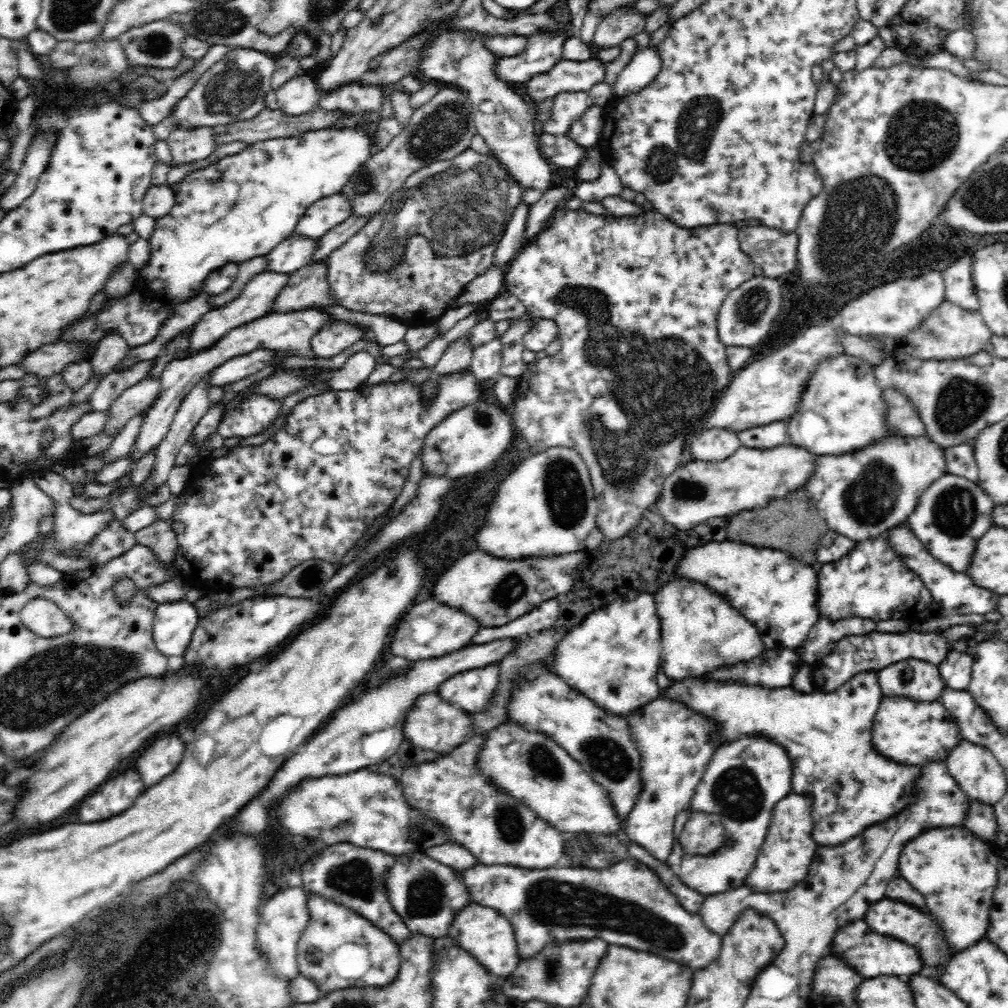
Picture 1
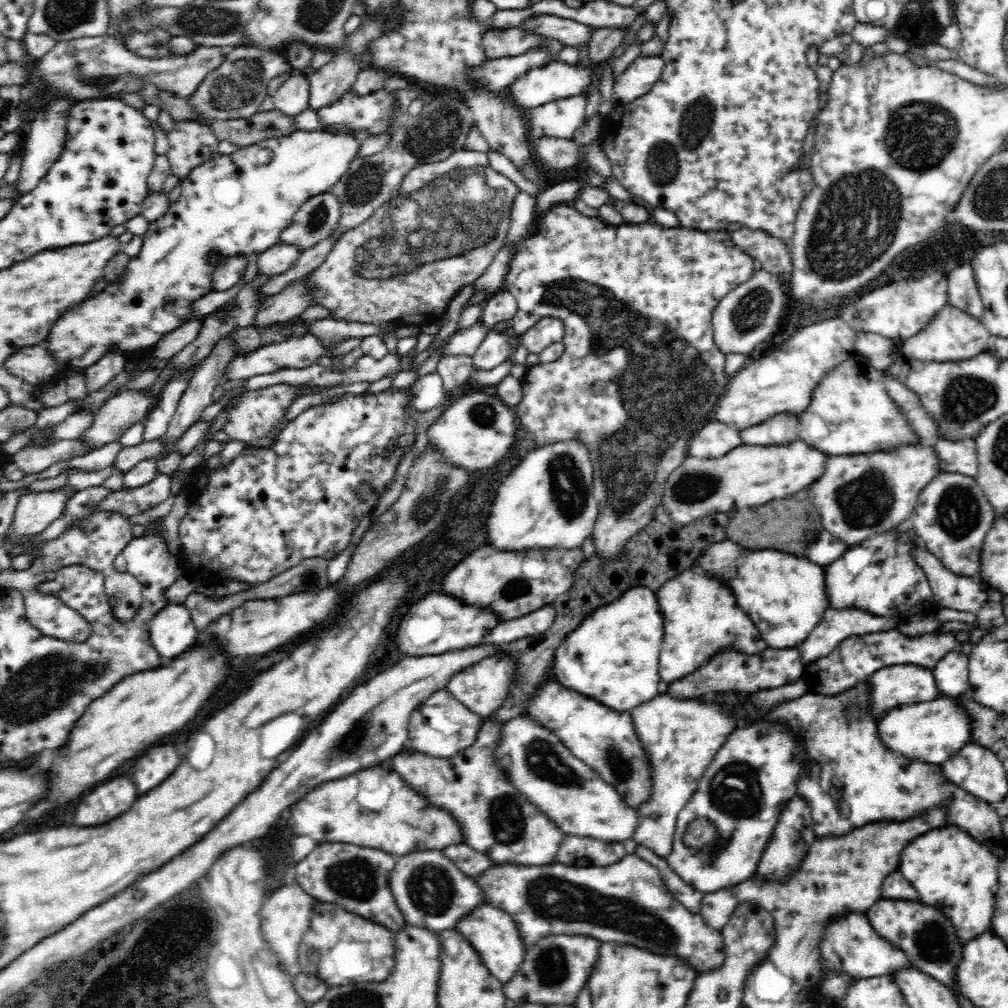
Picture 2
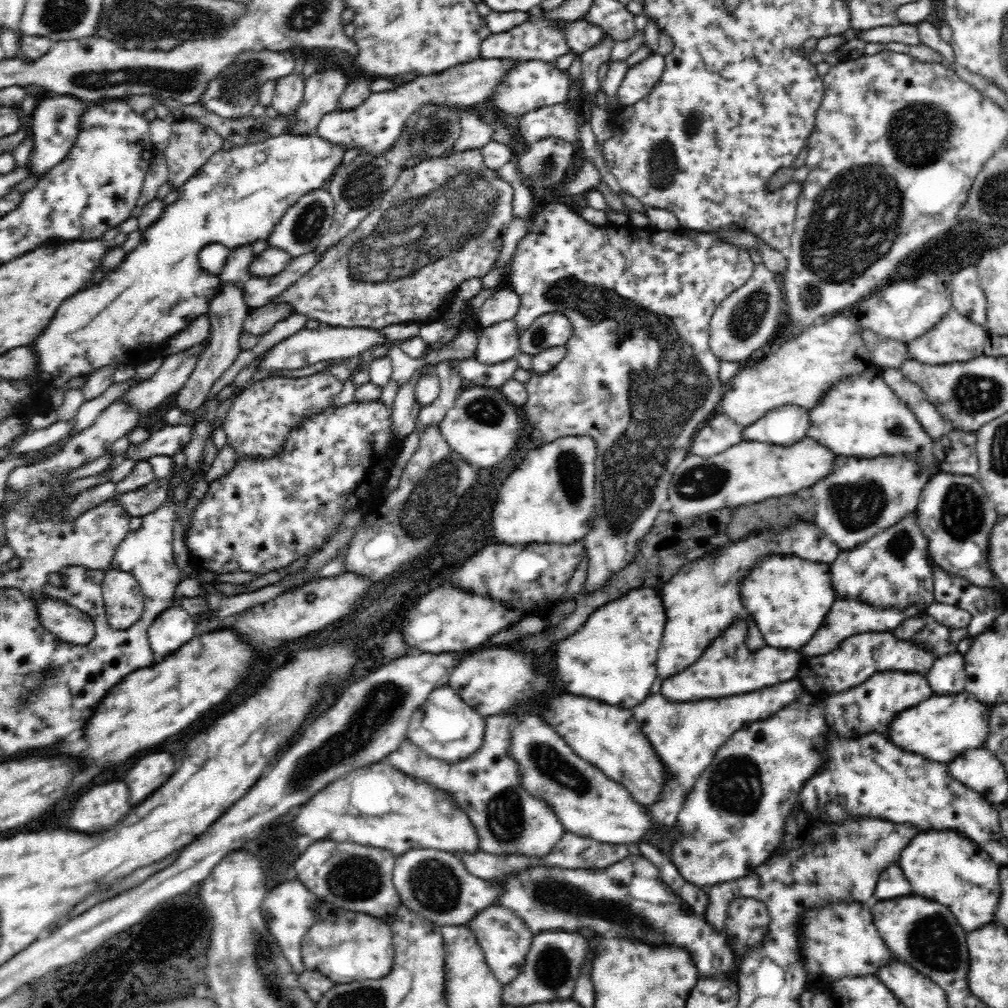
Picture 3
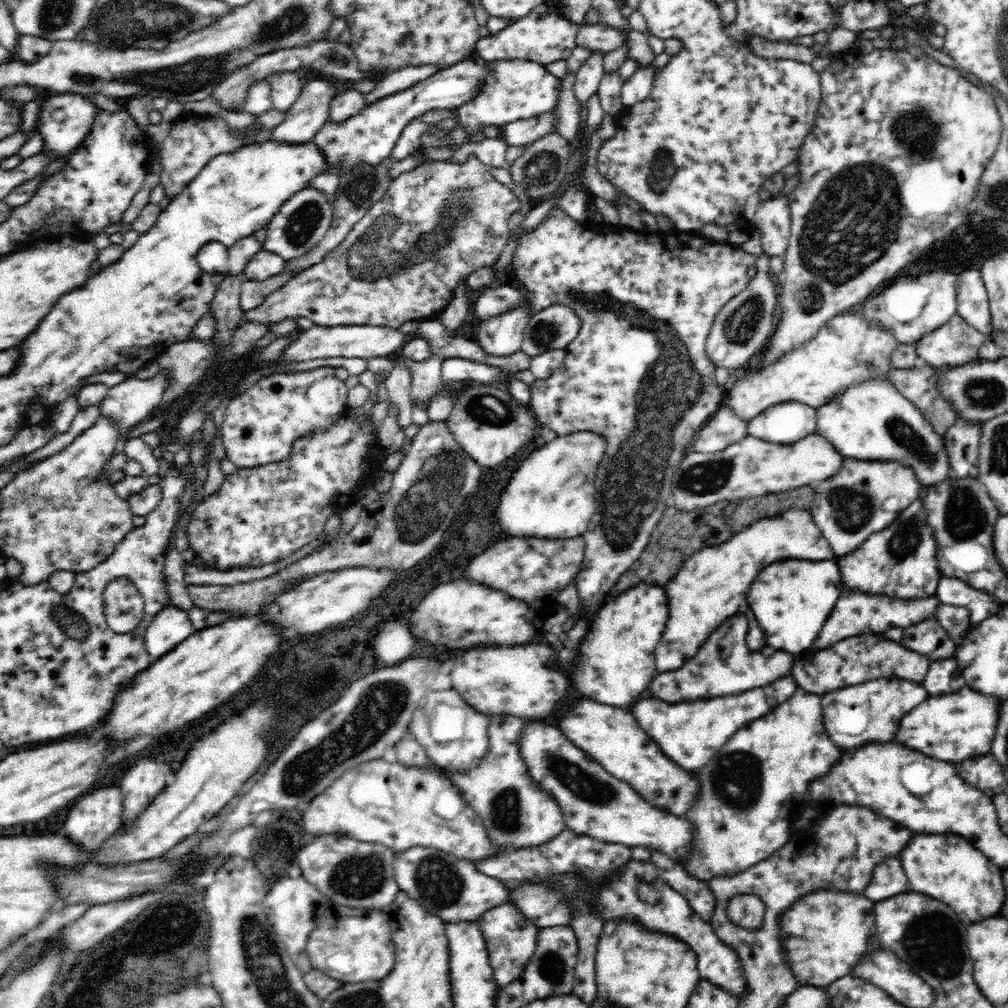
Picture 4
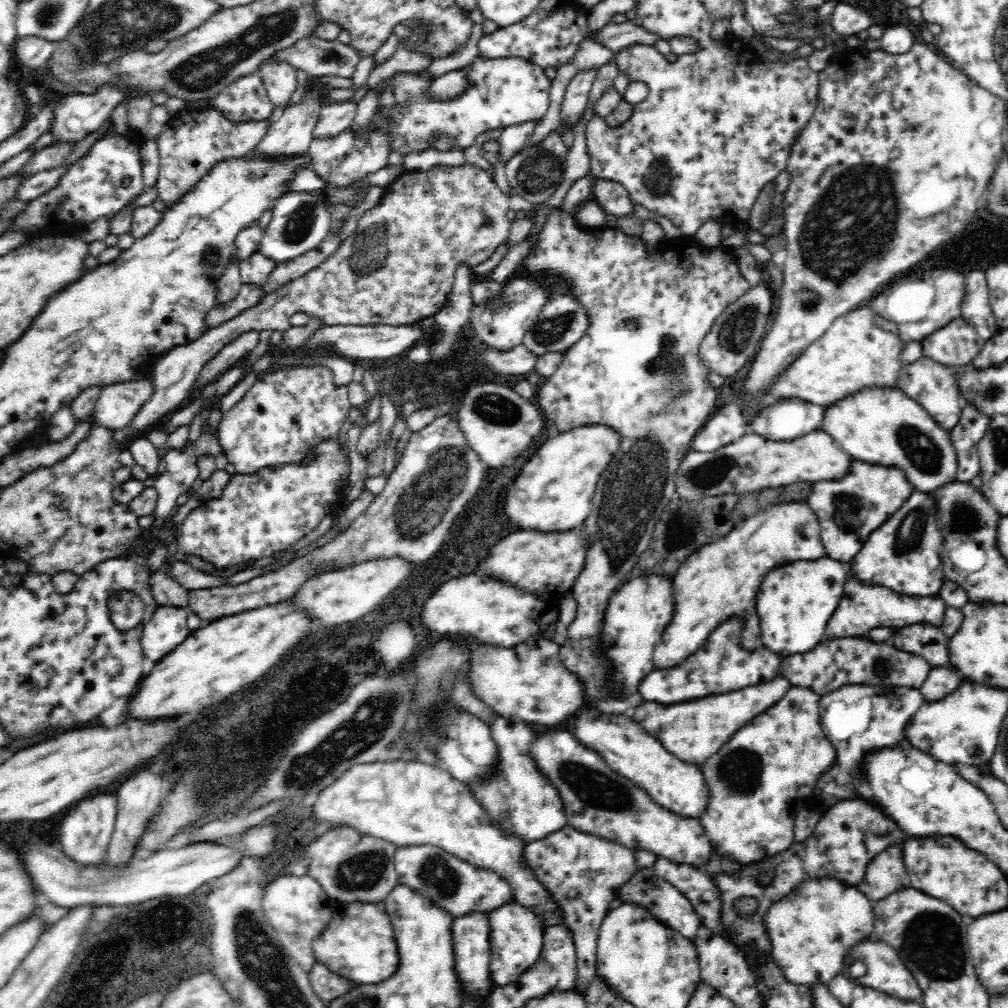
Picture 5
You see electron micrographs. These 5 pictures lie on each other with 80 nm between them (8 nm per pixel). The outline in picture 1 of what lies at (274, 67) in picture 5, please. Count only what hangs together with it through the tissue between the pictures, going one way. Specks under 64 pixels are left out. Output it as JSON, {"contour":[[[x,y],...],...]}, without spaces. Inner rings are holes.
{"contour":[[[305,73],[284,82],[275,95],[280,112],[293,117],[310,112],[321,97],[317,82]]]}

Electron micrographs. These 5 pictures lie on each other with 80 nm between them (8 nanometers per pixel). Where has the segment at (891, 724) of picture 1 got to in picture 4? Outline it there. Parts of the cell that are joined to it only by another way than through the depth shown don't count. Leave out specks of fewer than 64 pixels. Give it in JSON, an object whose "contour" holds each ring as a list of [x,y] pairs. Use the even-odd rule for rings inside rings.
{"contour":[[[966,684],[955,693],[928,697],[900,719],[894,741],[944,763],[956,764],[990,752],[990,744],[998,725],[1000,699],[978,693]]]}

